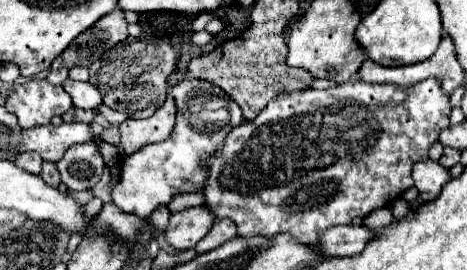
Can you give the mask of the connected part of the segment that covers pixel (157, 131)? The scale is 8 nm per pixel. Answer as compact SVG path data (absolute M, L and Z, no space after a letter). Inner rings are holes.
M168 96L166 102L150 118L144 120L128 118L126 122L120 124L122 140L118 144L118 152L122 156L128 156L136 152L142 144L166 140L168 134L172 134L174 118L176 118L176 104L172 96Z

